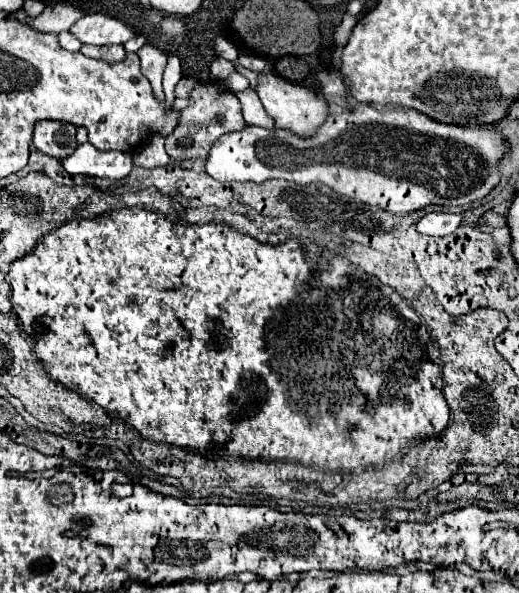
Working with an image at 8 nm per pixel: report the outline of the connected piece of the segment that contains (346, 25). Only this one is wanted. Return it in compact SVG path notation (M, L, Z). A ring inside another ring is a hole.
M344 16L335 30L334 41L336 46L344 46L347 43L347 40L357 22L358 19L355 16Z

